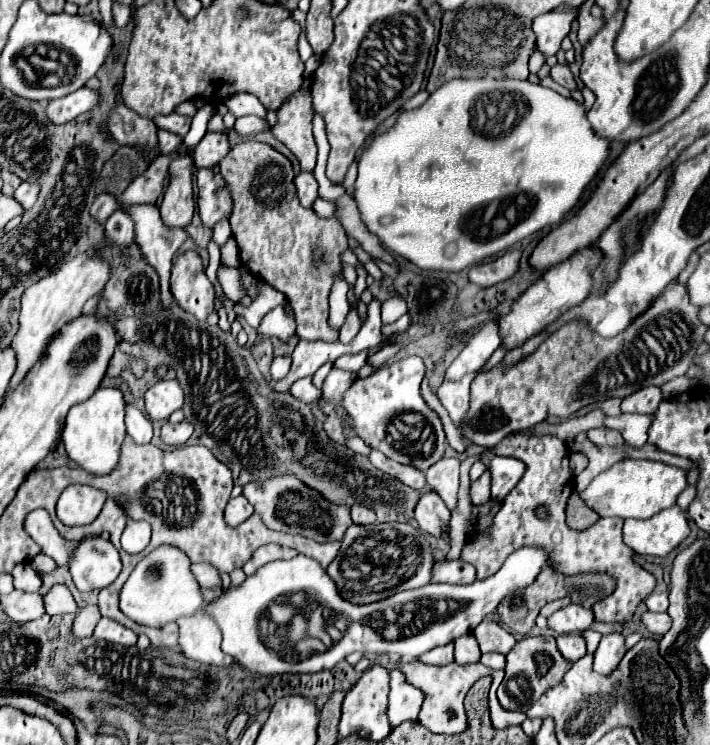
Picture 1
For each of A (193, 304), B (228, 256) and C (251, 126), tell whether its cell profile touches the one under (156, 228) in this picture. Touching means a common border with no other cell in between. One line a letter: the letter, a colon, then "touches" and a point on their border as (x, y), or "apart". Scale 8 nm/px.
A: touches (169, 280)
B: apart
C: apart

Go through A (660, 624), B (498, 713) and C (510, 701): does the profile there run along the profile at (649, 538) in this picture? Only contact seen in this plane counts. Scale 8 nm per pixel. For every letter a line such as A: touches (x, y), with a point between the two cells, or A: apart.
A: apart
B: apart
C: apart

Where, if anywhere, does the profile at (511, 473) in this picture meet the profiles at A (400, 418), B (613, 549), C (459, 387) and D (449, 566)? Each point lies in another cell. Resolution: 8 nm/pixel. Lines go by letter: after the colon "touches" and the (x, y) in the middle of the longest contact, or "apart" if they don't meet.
A: apart
B: touches (519, 478)
C: apart
D: apart

